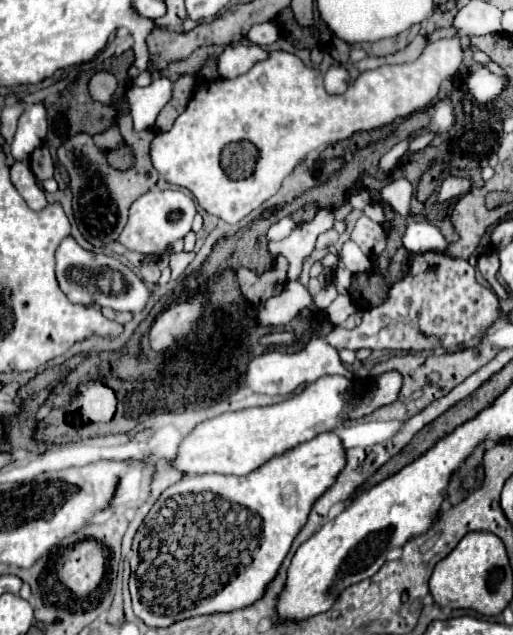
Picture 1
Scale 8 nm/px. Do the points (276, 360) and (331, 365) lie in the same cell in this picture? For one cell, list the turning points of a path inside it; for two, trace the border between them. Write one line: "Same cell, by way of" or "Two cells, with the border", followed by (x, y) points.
Same cell, by way of (334, 360)

